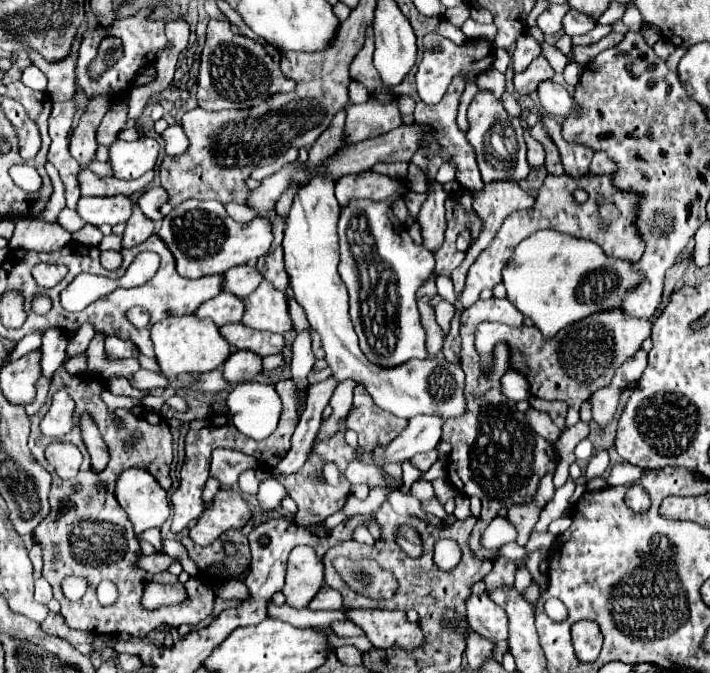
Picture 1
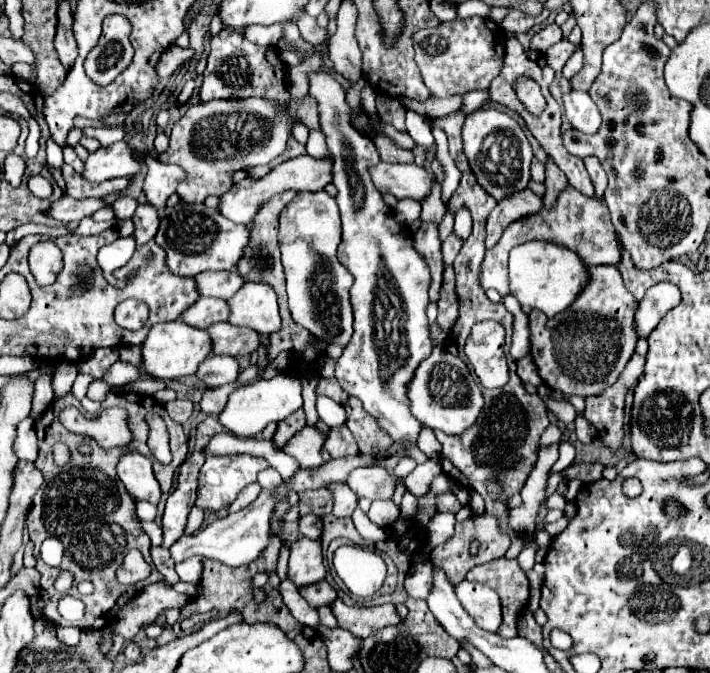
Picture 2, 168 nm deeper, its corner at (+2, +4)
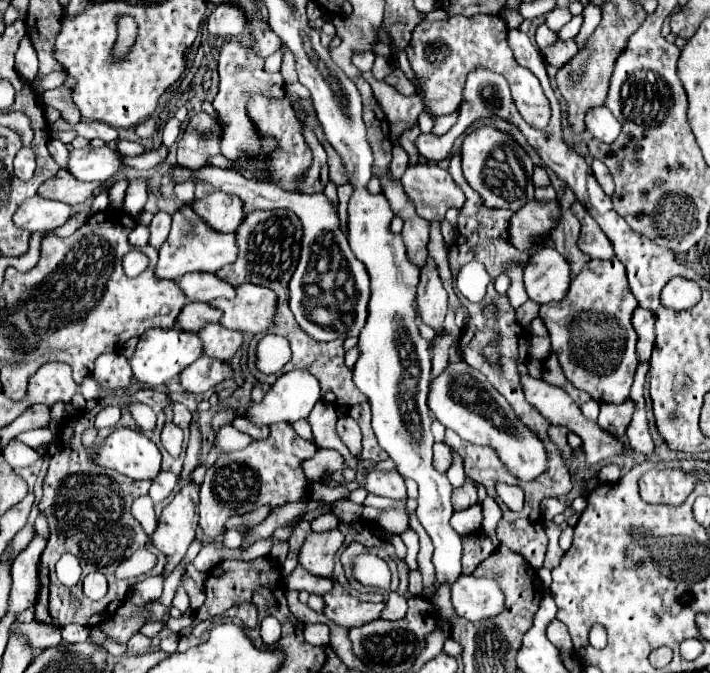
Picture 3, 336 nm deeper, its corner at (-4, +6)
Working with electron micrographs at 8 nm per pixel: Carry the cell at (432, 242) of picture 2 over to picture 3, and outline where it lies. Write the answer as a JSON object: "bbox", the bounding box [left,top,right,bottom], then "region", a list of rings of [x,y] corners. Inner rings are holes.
{"bbox":[416,257,448,335],"region":[[[430,257],[420,271],[420,283],[416,293],[416,309],[420,319],[436,331],[436,335],[444,333],[444,315],[448,307],[448,295],[438,277],[438,269],[434,259]]]}

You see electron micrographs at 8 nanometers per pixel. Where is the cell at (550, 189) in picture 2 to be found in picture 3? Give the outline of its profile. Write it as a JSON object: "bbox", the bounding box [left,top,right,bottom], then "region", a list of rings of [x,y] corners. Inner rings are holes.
{"bbox":[552,187,590,279],"region":[[[566,187],[564,197],[560,199],[562,205],[562,221],[560,225],[552,231],[552,243],[554,247],[566,257],[566,261],[570,263],[570,275],[572,279],[580,273],[580,269],[590,261],[590,257],[586,257],[586,253],[582,253],[578,249],[578,235],[580,235],[580,223],[578,219],[572,215],[570,205],[574,203],[574,193]]]}

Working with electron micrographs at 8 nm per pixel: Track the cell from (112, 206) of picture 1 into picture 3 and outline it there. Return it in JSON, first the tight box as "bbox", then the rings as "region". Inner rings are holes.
{"bbox":[14,195,72,233],"region":[[[38,195],[26,199],[14,213],[14,225],[28,233],[48,233],[72,217],[72,207]]]}

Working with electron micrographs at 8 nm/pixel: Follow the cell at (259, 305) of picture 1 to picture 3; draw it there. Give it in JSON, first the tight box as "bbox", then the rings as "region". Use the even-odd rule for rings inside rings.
{"bbox":[210,285,276,333],"region":[[[238,285],[236,297],[210,301],[210,307],[220,309],[220,325],[242,333],[262,333],[272,325],[276,315],[276,295],[262,285]]]}

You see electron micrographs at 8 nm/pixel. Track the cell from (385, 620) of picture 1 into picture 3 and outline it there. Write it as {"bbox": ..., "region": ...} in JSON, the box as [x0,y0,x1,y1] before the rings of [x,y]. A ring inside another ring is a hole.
{"bbox":[322,581,386,629],"region":[[[334,581],[334,589],[326,593],[322,599],[324,599],[324,615],[348,629],[378,619],[380,611],[386,605],[386,603],[360,601],[350,593],[346,593],[346,589],[338,581]]]}

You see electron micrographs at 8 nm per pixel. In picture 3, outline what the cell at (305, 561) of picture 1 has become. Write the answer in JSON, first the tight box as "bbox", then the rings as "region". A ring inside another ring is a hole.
{"bbox":[298,529,344,577],"region":[[[340,529],[310,533],[300,549],[298,563],[318,577],[332,577],[334,555],[344,545],[344,535]]]}

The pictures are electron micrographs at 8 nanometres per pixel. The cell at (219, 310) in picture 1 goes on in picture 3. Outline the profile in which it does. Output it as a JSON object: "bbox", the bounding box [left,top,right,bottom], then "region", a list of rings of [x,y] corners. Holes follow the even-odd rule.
{"bbox":[176,303,222,333],"region":[[[186,303],[176,323],[180,329],[196,333],[208,323],[218,323],[220,317],[222,313],[218,309],[212,309],[208,303]]]}

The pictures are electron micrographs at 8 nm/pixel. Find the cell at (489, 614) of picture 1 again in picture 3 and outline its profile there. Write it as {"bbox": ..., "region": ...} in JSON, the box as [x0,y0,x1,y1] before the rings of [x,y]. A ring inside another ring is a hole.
{"bbox":[452,575,504,621],"region":[[[460,575],[452,585],[452,605],[458,617],[478,621],[498,615],[504,607],[504,595],[494,579]]]}

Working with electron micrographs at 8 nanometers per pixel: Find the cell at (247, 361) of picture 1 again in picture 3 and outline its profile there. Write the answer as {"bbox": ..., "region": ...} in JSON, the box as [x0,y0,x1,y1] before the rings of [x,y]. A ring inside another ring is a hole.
{"bbox":[180,355,232,393],"region":[[[202,355],[198,361],[194,361],[194,365],[188,365],[180,373],[180,385],[188,393],[204,393],[228,377],[232,377],[230,365]]]}

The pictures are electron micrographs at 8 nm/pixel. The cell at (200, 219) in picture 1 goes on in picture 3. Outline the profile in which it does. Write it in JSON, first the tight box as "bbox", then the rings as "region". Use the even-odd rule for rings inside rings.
{"bbox":[154,207,238,281],"region":[[[182,207],[172,215],[172,231],[160,249],[160,257],[158,257],[158,265],[154,273],[156,277],[170,279],[170,281],[176,281],[178,277],[190,271],[216,273],[224,265],[232,263],[236,259],[236,253],[238,253],[238,247],[236,247],[234,233],[222,235],[212,231],[206,223],[200,221],[200,217],[190,207]]]}

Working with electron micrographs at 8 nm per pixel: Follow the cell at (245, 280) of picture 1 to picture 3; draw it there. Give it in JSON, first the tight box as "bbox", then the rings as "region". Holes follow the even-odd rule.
{"bbox":[178,273,234,303],"region":[[[186,273],[186,277],[180,277],[178,287],[182,293],[186,293],[188,301],[202,301],[208,303],[218,297],[234,297],[234,287],[226,281],[220,281],[214,273]]]}

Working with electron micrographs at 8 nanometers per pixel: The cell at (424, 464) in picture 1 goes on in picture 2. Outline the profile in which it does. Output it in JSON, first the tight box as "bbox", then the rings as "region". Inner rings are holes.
{"bbox":[394,455,416,479],"region":[[[402,455],[398,465],[396,465],[396,469],[394,469],[394,475],[398,479],[404,479],[406,475],[410,475],[414,471],[414,467],[416,467],[416,461],[412,457],[408,457],[408,455]]]}

